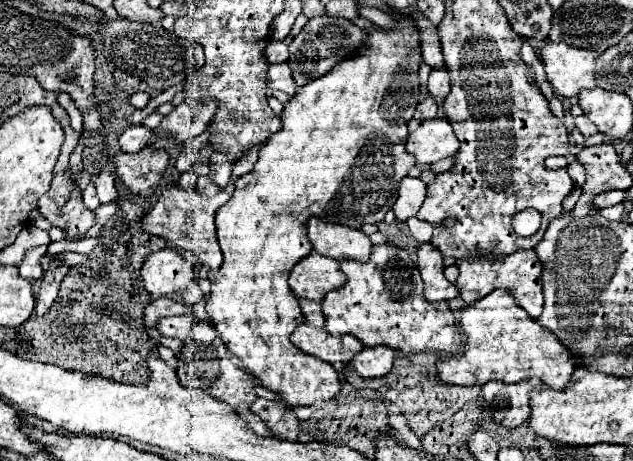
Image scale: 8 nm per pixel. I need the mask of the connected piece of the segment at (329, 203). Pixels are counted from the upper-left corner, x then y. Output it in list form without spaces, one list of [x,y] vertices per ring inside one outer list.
[[[411,24],[393,30],[371,30],[367,44],[359,48],[357,58],[345,60],[339,68],[333,68],[333,72],[323,76],[323,80],[313,80],[307,88],[295,92],[281,114],[283,130],[267,140],[265,148],[259,150],[255,168],[235,180],[231,200],[215,214],[217,238],[225,260],[215,274],[209,274],[211,294],[207,298],[207,312],[227,350],[243,362],[263,388],[275,392],[289,406],[329,402],[341,390],[339,372],[331,364],[301,352],[289,340],[295,324],[303,320],[303,314],[287,284],[287,276],[299,258],[313,250],[305,232],[305,222],[315,214],[327,222],[359,228],[365,222],[381,222],[391,210],[399,194],[401,178],[415,166],[415,156],[411,156],[401,142],[391,144],[383,140],[407,136],[407,122],[413,118],[413,110],[419,102],[419,64],[419,36],[415,36]]]

